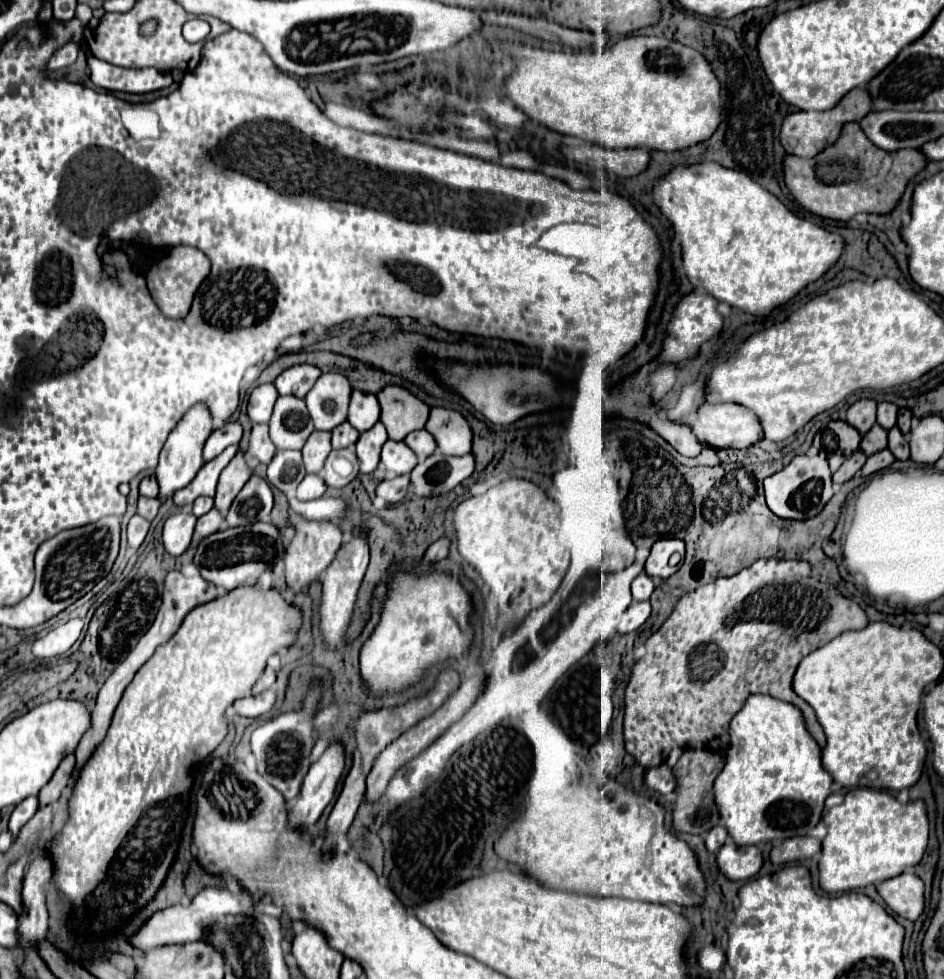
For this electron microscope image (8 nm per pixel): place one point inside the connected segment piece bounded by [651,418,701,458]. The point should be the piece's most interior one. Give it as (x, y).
(680, 437)

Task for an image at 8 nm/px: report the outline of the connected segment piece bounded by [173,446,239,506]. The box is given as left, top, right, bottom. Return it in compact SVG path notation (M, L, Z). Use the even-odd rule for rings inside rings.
M229 446L217 458L213 458L207 464L203 464L201 470L197 472L197 476L183 490L177 490L177 494L173 496L175 504L185 506L185 504L191 504L199 496L215 496L217 478L223 472L223 468L233 460L237 450L239 450L237 446Z

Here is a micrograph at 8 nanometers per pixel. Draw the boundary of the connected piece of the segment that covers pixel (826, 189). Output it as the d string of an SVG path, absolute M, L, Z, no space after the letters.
M843 124L837 142L827 146L815 158L787 156L783 160L783 180L791 196L805 210L831 220L851 220L859 212L887 214L901 198L905 184L925 166L925 156L919 150L883 152L881 174L881 148L877 148L861 132L859 124Z

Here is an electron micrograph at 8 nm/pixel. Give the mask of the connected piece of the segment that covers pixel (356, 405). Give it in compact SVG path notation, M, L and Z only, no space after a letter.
M355 390L351 394L351 404L349 404L349 414L347 422L357 430L357 432L367 432L375 422L379 420L379 402L375 394L365 394Z

